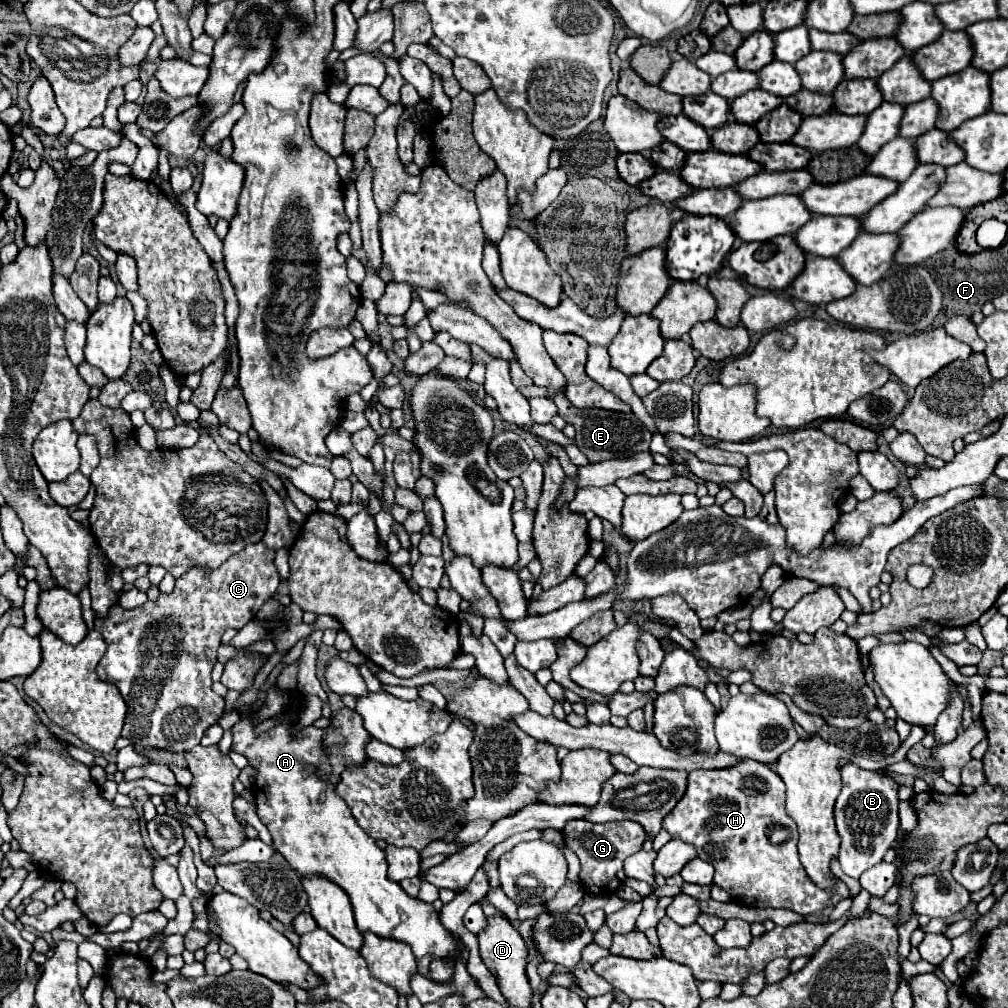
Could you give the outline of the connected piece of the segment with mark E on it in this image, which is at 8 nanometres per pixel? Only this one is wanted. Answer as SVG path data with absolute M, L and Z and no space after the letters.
M556 400L554 402L558 406L558 414L576 428L576 438L574 444L590 458L590 462L602 462L602 460L612 460L612 458L626 458L632 456L636 452L648 452L650 450L650 430L640 424L640 420L628 412L606 412L606 410L598 410L598 408L590 408L590 410L582 410L572 406L572 402L568 400Z

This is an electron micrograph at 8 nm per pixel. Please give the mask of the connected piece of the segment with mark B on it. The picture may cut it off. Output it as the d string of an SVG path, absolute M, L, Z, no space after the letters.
M856 764L842 766L842 792L836 800L834 818L836 818L838 834L842 838L838 860L840 860L840 866L842 866L846 876L860 878L860 874L864 870L872 868L874 864L878 864L882 860L882 856L886 854L886 850L896 842L896 838L898 838L898 804L900 804L898 782L892 776L882 774L878 770L864 770Z

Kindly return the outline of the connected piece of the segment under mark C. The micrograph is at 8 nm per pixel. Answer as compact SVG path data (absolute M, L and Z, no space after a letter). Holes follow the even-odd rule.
M258 542L248 544L244 550L228 558L218 570L188 570L182 578L176 580L176 588L172 594L160 594L160 598L156 600L156 608L152 608L152 602L146 602L144 606L134 610L124 610L122 606L114 604L106 616L98 616L94 628L104 636L108 650L102 656L102 662L96 666L96 674L100 680L116 684L128 704L122 738L128 738L134 748L160 748L174 754L188 752L198 746L202 734L224 714L224 698L212 692L210 680L220 638L228 628L242 628L246 622L250 622L256 616L256 610L274 596L278 582L280 574L274 566L274 550L268 550L266 546L262 546L262 542ZM146 654L168 654L168 666L152 668Z

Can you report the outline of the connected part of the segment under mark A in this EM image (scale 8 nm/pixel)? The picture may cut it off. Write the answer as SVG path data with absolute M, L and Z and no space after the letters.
M244 712L242 720L232 726L232 750L244 754L248 762L256 762L258 766L258 782L254 786L258 818L270 830L276 850L302 876L322 876L338 884L350 898L356 928L362 934L372 932L380 938L406 942L416 958L428 954L432 960L458 962L460 942L442 926L434 906L408 896L398 882L388 878L384 850L364 834L346 802L334 794L334 786L318 780L330 770L328 758L322 752L322 730L308 726L294 738L288 736L288 730L290 724L280 724L256 736L250 712Z

